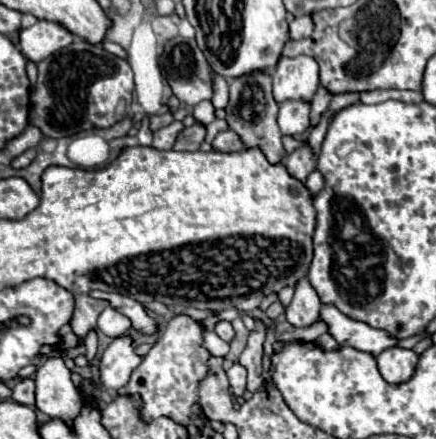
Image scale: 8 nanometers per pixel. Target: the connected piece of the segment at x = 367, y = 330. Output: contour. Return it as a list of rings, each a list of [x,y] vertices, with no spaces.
[[[326,303],[320,311],[320,319],[330,325],[330,333],[336,341],[348,343],[356,349],[364,349],[372,355],[378,355],[380,351],[392,347],[398,343],[396,337],[390,337],[384,329],[374,329],[362,321],[354,321],[340,313],[332,303]]]

